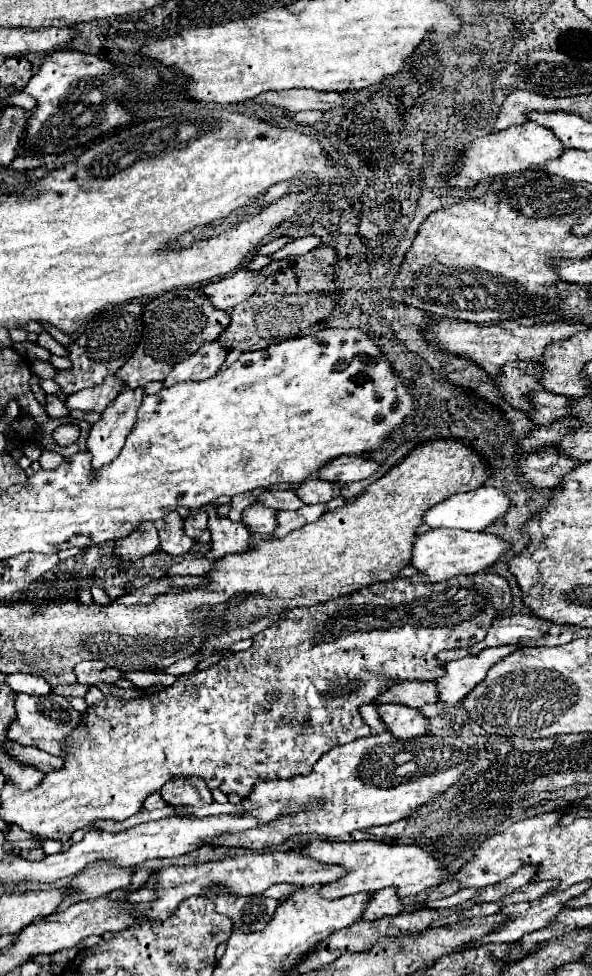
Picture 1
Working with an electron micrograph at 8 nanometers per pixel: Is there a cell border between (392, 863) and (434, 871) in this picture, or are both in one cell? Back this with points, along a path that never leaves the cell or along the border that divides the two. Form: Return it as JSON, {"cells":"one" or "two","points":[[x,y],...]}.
{"cells":"one","points":[[420,868]]}

